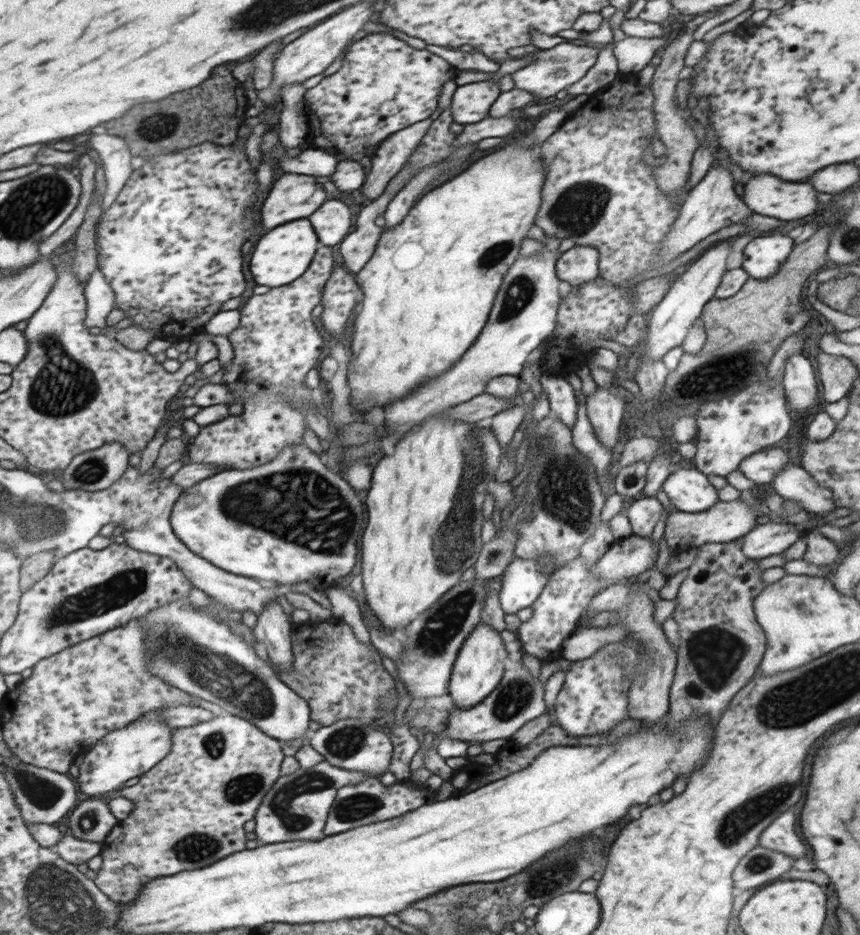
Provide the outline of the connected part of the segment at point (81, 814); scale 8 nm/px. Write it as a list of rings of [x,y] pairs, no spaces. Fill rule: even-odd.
[[[89,797],[74,807],[70,816],[69,833],[80,840],[103,842],[118,824],[104,797]]]

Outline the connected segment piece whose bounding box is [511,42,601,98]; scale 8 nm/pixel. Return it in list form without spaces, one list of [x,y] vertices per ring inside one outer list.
[[[570,42],[560,43],[547,50],[538,49],[533,53],[536,60],[511,74],[514,81],[513,88],[528,90],[528,92],[536,94],[535,98],[554,96],[560,90],[578,82],[588,73],[588,70],[595,66],[595,62],[601,55],[598,49],[587,45],[574,45]]]

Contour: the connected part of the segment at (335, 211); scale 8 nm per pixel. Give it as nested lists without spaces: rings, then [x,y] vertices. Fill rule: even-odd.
[[[330,199],[319,206],[308,220],[312,222],[318,240],[324,246],[336,246],[349,234],[352,226],[352,212],[346,203],[339,199]]]

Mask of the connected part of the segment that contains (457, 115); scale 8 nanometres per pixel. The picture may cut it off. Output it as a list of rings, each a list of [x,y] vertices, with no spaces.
[[[500,67],[494,76],[484,82],[458,85],[451,99],[451,113],[454,122],[469,125],[489,116],[490,107],[500,96],[500,80],[504,72]]]

